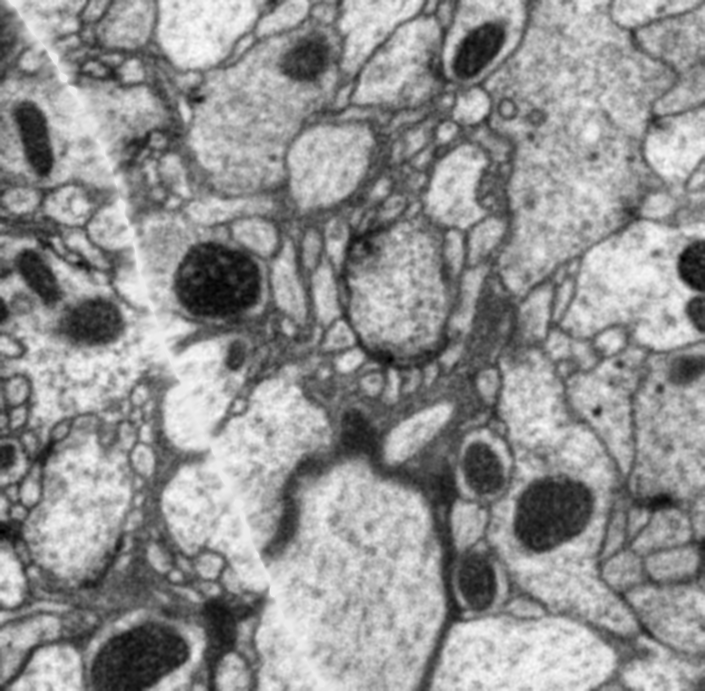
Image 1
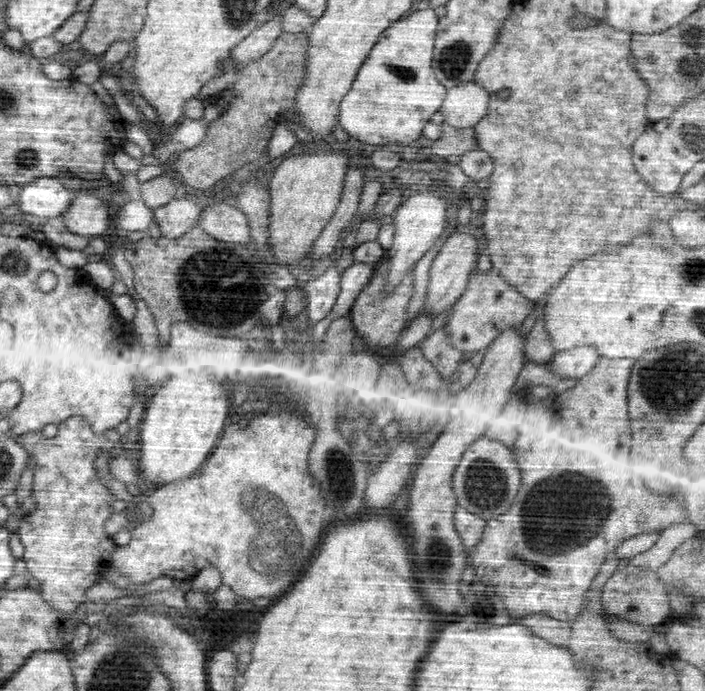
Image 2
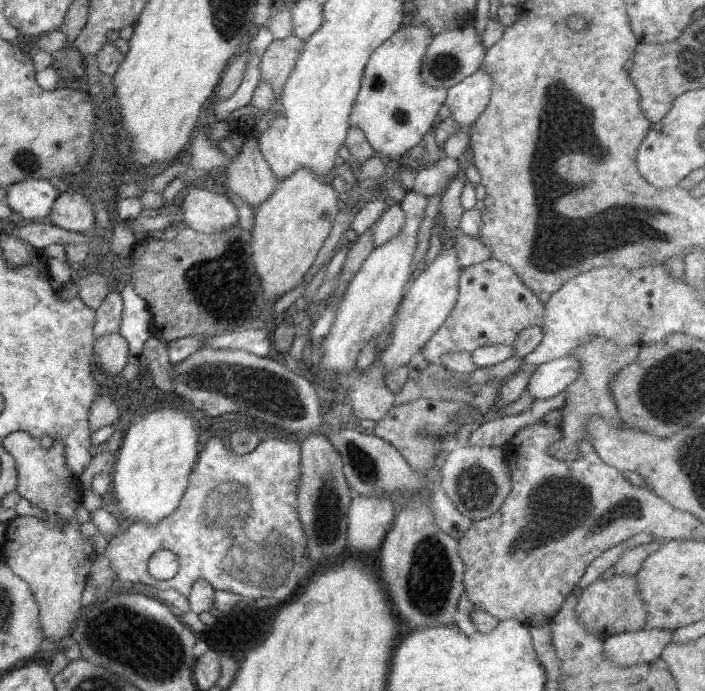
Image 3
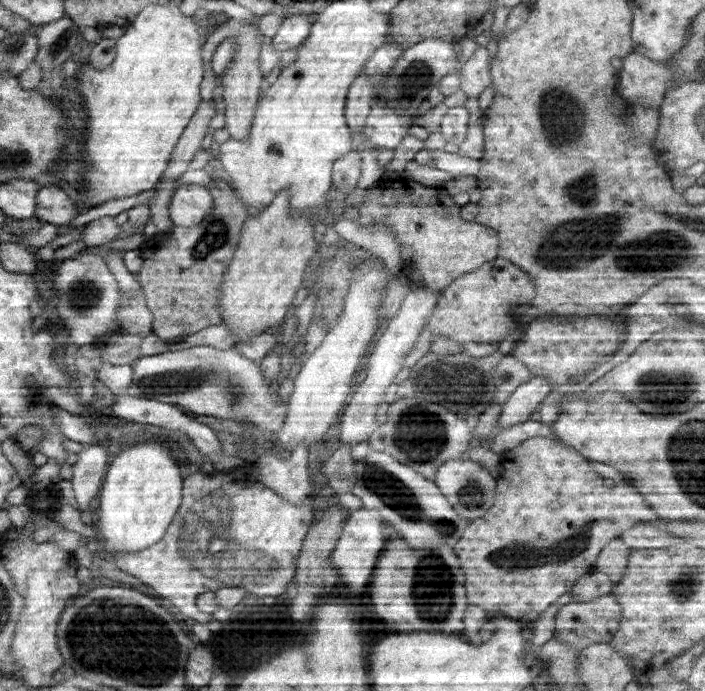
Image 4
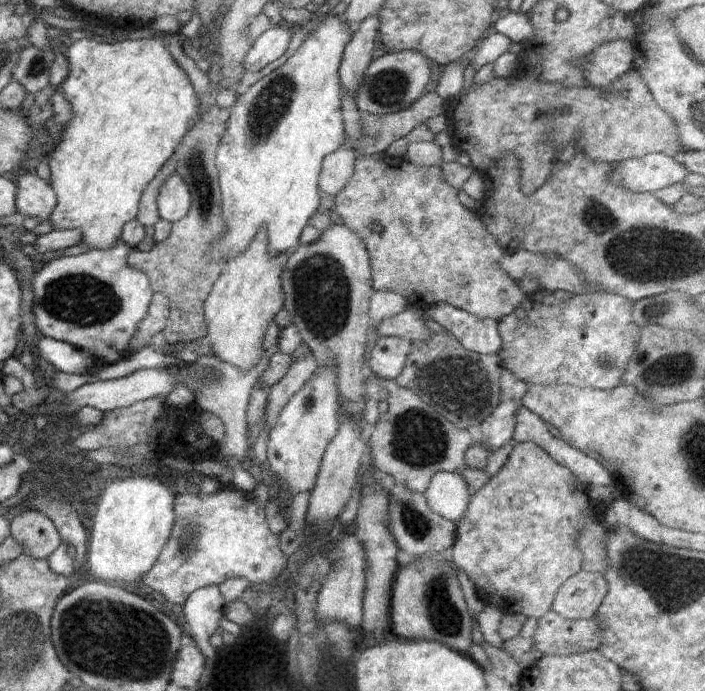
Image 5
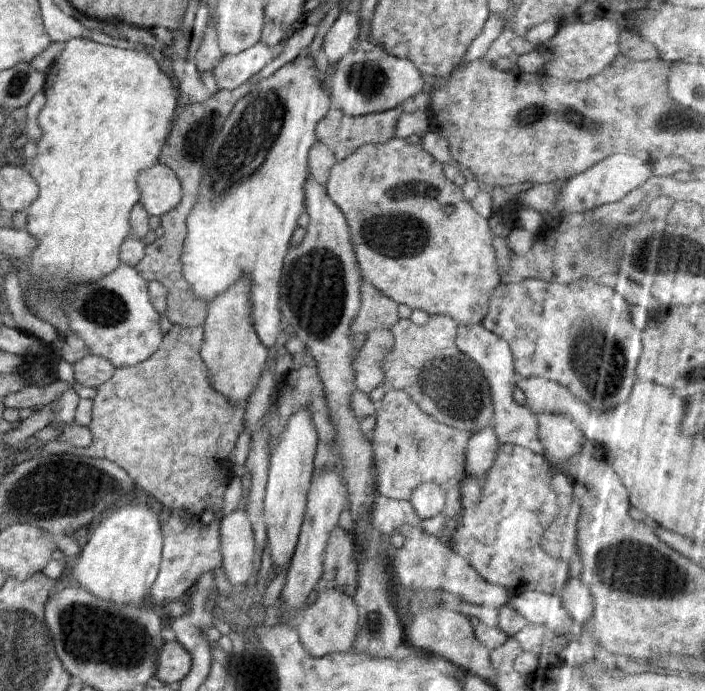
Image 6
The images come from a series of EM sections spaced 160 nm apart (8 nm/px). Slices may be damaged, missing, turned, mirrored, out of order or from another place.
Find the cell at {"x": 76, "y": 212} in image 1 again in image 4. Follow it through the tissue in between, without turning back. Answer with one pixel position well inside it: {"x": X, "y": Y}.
{"x": 16, "y": 198}

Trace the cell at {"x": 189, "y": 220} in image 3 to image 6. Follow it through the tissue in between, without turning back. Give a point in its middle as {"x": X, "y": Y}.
{"x": 160, "y": 189}

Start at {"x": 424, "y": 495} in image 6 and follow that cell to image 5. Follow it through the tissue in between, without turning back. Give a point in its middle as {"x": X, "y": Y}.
{"x": 447, "y": 495}

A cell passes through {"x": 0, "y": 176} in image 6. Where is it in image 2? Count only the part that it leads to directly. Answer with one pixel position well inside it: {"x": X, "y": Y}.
{"x": 85, "y": 216}

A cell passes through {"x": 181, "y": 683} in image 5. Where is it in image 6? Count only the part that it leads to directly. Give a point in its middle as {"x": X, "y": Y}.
{"x": 173, "y": 662}

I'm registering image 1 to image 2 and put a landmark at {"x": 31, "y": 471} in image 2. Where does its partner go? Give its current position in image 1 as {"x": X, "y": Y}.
{"x": 27, "y": 476}

